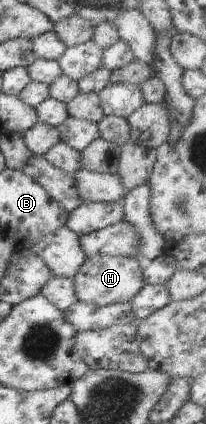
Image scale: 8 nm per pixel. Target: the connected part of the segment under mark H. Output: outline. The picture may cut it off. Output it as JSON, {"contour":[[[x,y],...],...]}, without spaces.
{"contour":[[[94,255],[86,257],[80,271],[71,278],[74,284],[74,293],[79,302],[107,306],[122,302],[130,302],[132,297],[140,293],[145,286],[141,260],[122,255]]]}

